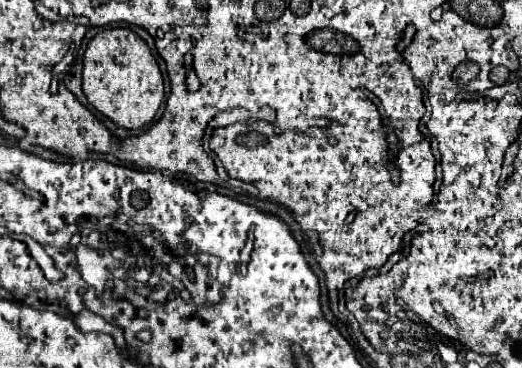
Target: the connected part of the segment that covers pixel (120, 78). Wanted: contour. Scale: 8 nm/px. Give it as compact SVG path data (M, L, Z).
M105 29L97 33L83 59L83 93L87 101L115 125L139 129L155 117L163 101L163 77L147 43L131 29Z

